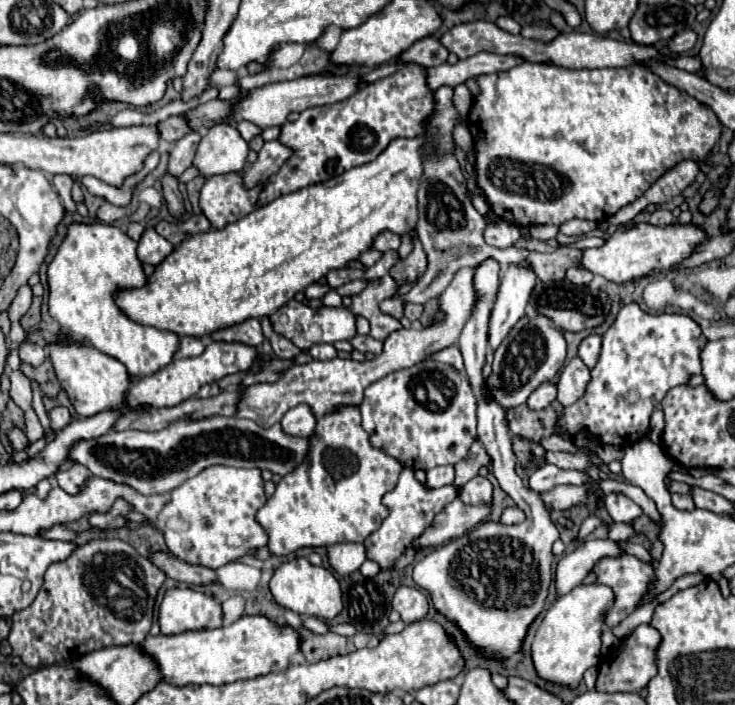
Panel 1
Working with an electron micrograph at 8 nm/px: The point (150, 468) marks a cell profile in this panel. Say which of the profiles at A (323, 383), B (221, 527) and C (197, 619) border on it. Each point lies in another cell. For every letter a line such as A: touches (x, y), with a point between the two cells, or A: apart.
A: touches (257, 422)
B: touches (214, 465)
C: apart

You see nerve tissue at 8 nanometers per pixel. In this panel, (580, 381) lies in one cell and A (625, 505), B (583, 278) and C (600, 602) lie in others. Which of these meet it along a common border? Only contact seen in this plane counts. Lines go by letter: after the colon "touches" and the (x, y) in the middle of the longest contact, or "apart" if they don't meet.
A: apart
B: apart
C: apart

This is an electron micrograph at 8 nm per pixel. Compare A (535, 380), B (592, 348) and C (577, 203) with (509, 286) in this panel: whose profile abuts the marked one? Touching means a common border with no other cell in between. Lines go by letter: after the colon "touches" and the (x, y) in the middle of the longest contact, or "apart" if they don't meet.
A: touches (508, 333)
B: apart
C: apart

